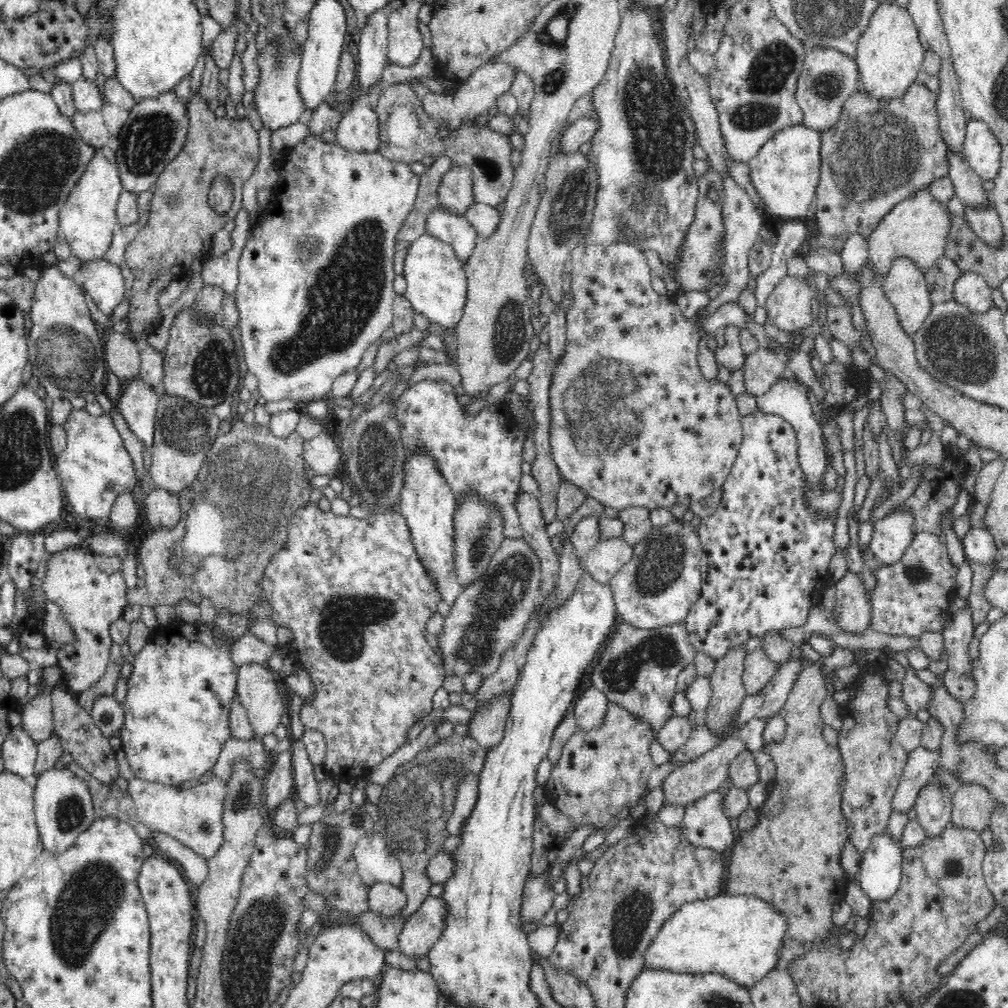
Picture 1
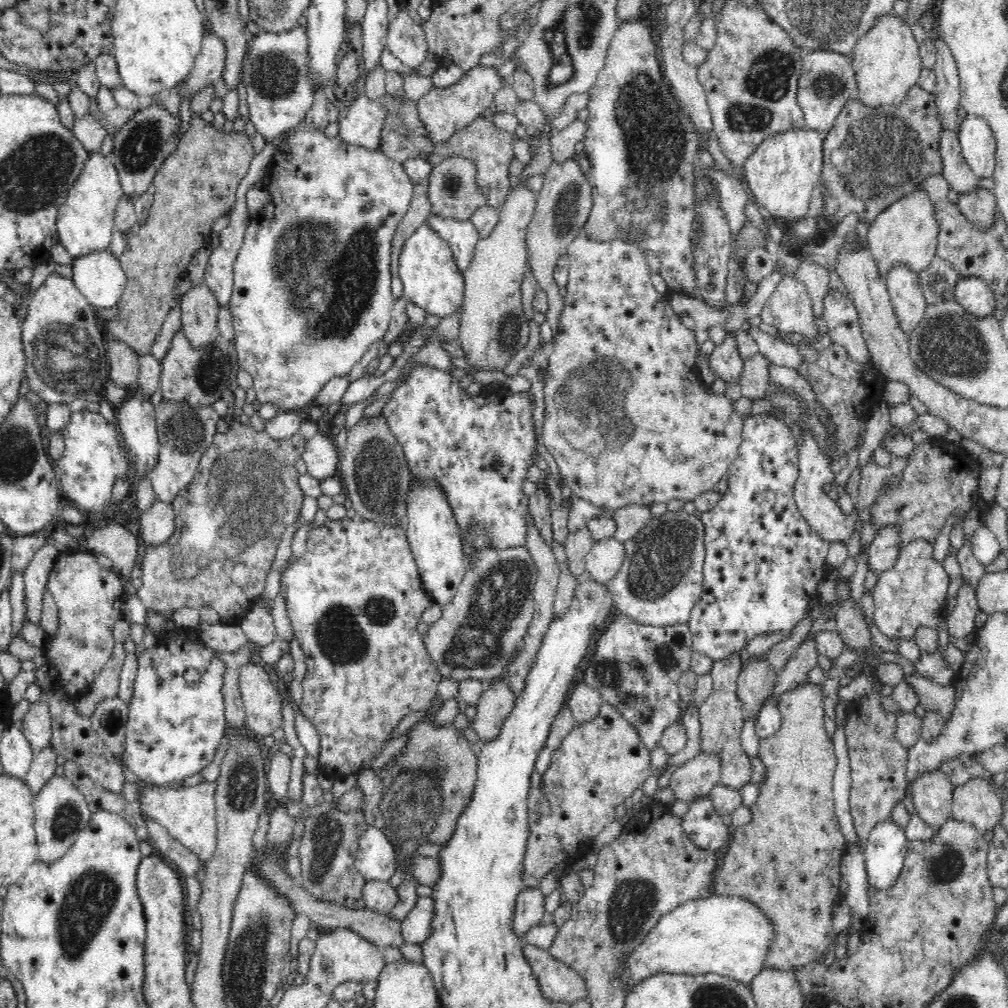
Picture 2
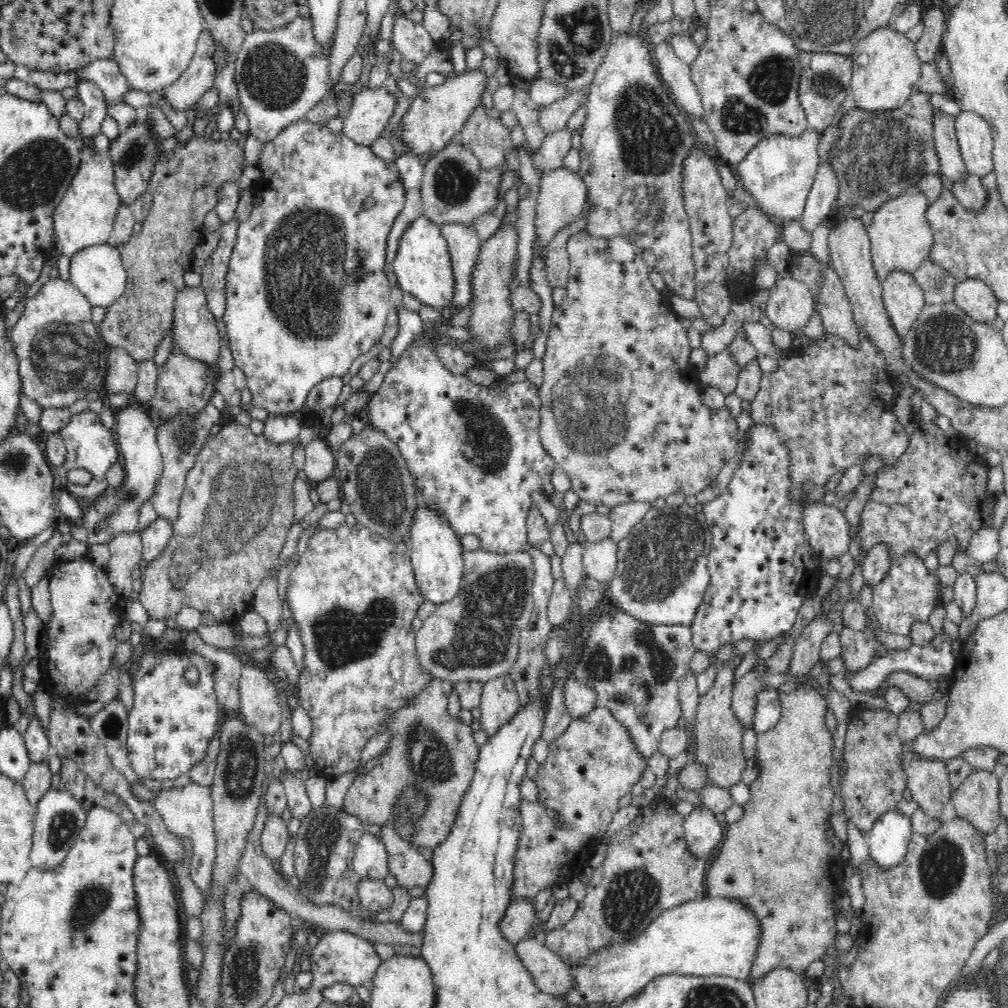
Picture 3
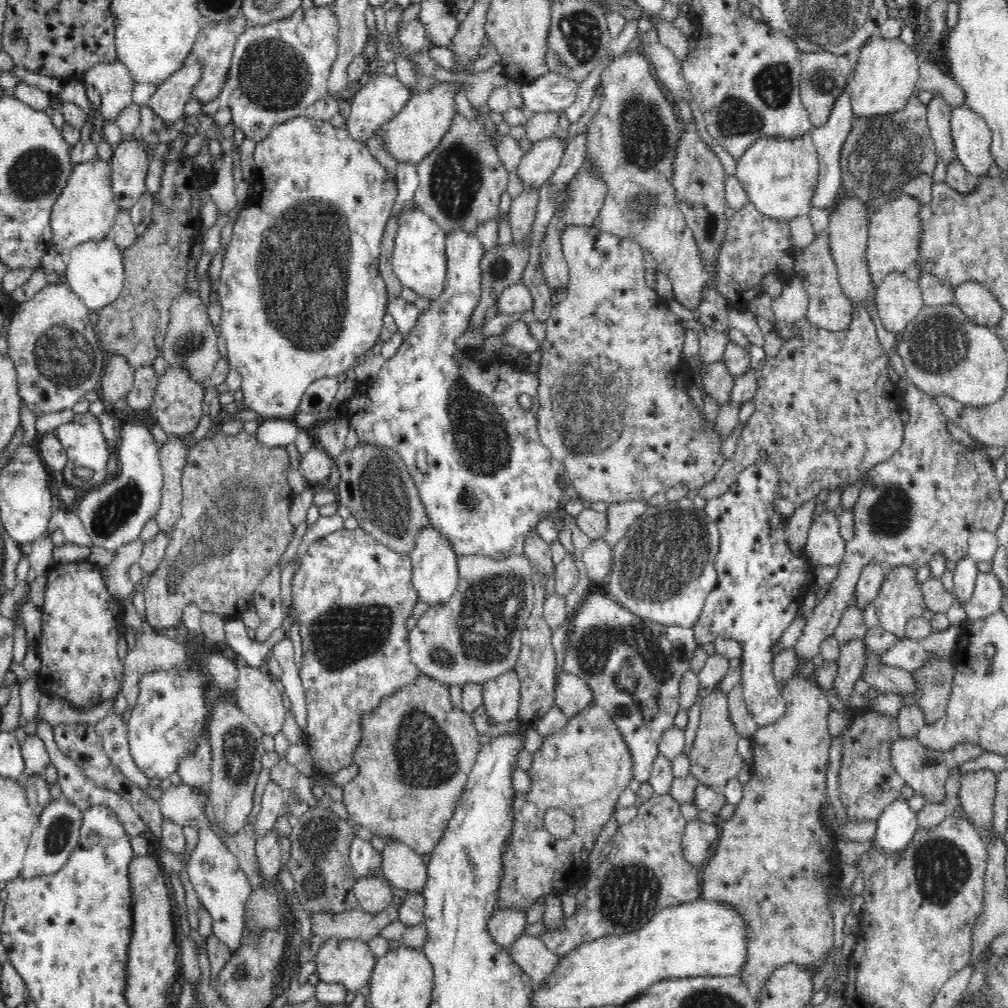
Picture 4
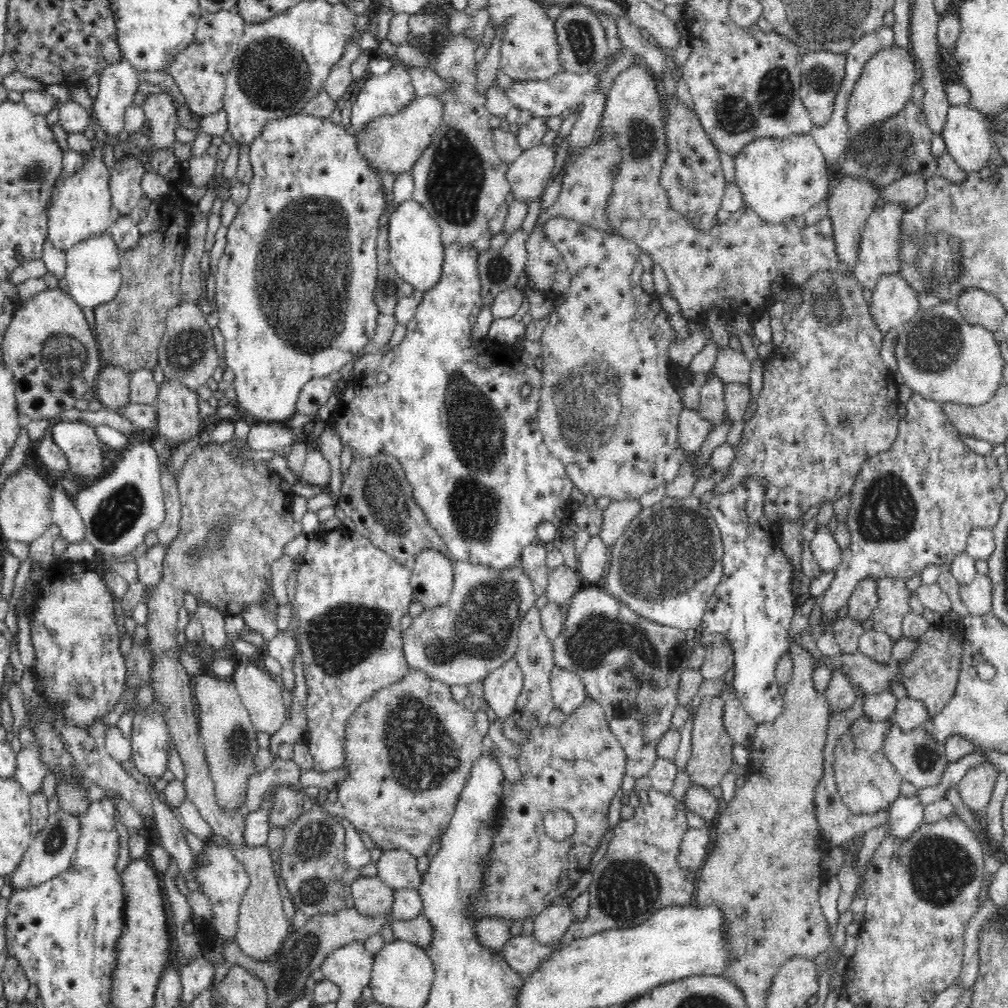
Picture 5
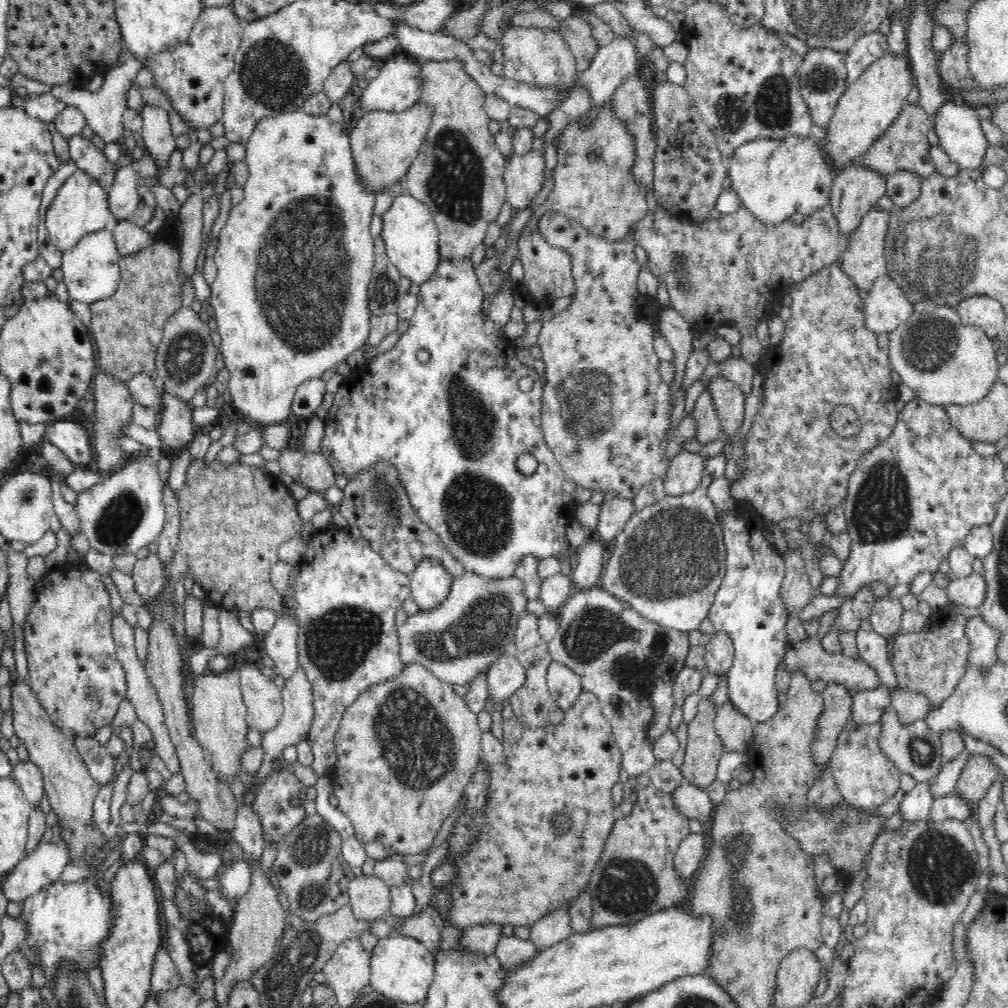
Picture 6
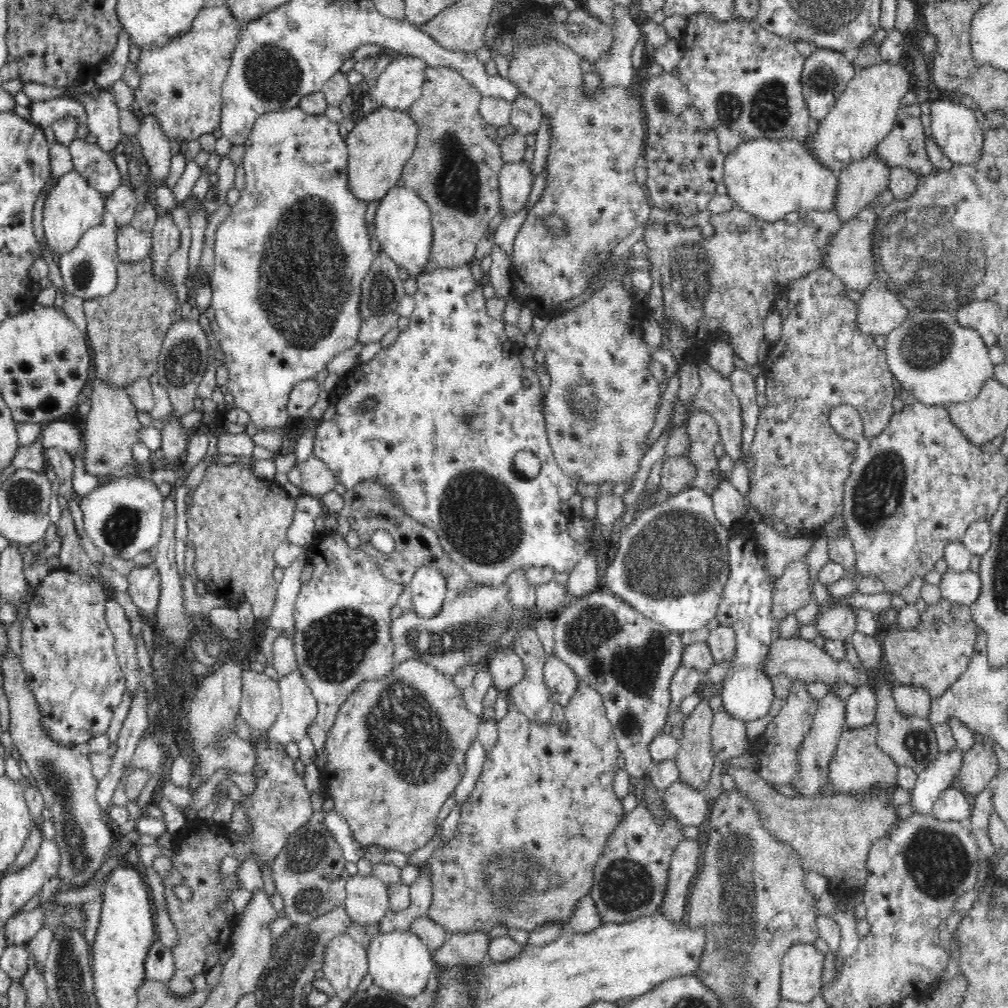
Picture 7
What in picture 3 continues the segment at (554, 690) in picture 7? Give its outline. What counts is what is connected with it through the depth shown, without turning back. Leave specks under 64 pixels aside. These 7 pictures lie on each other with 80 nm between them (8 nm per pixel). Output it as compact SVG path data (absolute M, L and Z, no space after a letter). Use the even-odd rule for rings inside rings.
M569 676L564 686L564 698L566 698L566 709L568 714L576 719L580 716L586 716L588 712L592 712L596 708L596 691L584 682L577 680L575 677Z

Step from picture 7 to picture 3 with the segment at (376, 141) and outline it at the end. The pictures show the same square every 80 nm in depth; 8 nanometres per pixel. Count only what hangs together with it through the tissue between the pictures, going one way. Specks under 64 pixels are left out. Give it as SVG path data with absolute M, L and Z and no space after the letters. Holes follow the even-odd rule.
M474 70L446 79L445 83L428 87L415 98L408 106L408 114L402 116L402 132L400 140L410 148L412 154L420 156L428 152L438 152L454 136L462 130L462 126L470 118L476 106L482 100L482 92L488 86L488 76L484 72Z

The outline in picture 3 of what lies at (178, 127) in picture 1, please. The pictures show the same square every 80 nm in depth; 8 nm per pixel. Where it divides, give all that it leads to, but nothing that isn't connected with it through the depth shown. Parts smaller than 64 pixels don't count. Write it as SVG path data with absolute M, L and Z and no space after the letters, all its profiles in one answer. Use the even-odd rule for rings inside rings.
M149 119L142 122L136 121L125 130L121 131L117 138L111 141L108 155L114 167L114 185L116 194L120 196L122 204L130 206L146 193L153 174L154 166L160 157L160 140L155 138L156 132L152 128Z

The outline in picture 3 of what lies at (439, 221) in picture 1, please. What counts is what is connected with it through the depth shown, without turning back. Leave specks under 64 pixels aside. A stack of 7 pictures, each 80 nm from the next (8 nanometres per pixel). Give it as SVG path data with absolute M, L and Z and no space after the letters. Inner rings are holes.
M444 223L439 227L452 261L452 297L448 298L444 308L440 308L440 316L436 316L436 320L422 321L422 330L414 332L414 342L402 352L392 368L384 372L380 387L372 392L368 404L364 404L364 412L368 412L368 420L364 420L368 426L365 428L384 432L393 441L415 479L422 503L428 506L428 510L444 515L445 522L456 532L459 540L467 534L476 535L480 538L480 549L494 554L529 552L531 545L528 543L527 518L536 508L536 496L556 493L552 486L556 462L544 449L539 436L539 388L527 378L510 383L503 376L492 384L477 384L472 376L456 372L455 368L444 367L444 360L440 360L440 344L436 344L436 328L440 328L440 324L450 328L452 312L464 312L464 308L471 305L474 296L471 280L479 262L481 240L473 225Z

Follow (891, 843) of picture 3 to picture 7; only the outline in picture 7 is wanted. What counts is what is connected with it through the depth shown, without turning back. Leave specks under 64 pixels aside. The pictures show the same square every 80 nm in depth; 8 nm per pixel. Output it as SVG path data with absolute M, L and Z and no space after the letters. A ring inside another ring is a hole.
M957 747L939 751L934 762L917 776L911 790L910 804L914 813L928 815L939 799L940 793L955 785L959 768L962 766L962 750Z

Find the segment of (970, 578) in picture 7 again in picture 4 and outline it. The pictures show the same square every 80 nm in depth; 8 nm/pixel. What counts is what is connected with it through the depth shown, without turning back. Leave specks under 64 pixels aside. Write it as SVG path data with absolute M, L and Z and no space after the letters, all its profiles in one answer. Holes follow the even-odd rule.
M979 571L970 600L962 604L967 620L980 620L1000 609L1001 586L996 575Z

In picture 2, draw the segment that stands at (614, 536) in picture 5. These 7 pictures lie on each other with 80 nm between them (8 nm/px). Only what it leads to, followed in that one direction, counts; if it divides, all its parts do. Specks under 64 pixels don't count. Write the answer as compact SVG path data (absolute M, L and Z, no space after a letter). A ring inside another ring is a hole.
M628 504L615 510L613 519L616 521L614 538L622 543L636 537L640 528L649 520L650 507L641 504Z

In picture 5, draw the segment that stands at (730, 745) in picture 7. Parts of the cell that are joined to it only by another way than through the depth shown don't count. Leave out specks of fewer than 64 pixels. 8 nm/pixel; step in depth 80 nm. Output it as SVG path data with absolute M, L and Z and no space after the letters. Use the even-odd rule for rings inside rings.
M734 690L727 691L722 697L724 698L723 723L726 733L732 737L733 744L750 748L757 722L742 708Z

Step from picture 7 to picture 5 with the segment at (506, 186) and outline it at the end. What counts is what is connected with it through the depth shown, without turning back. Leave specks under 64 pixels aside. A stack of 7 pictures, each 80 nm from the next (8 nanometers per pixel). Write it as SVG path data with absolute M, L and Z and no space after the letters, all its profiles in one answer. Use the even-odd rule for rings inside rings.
M542 143L522 151L506 170L514 201L529 204L538 199L552 176L554 164L556 151L552 144Z

